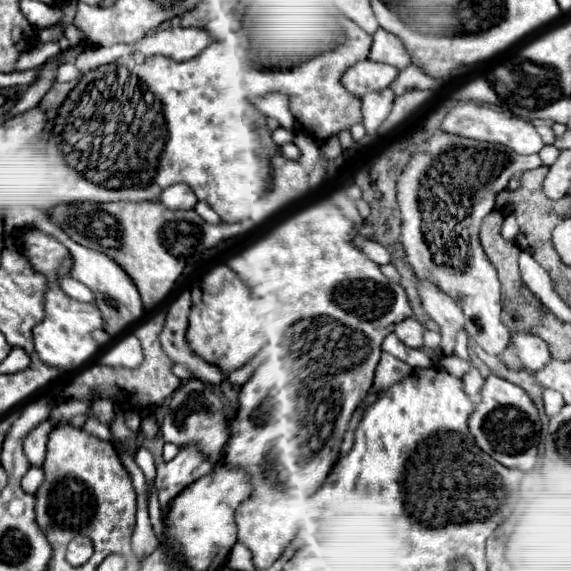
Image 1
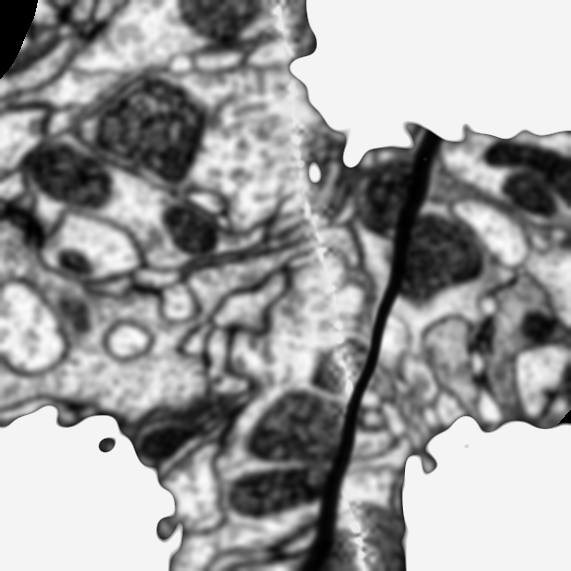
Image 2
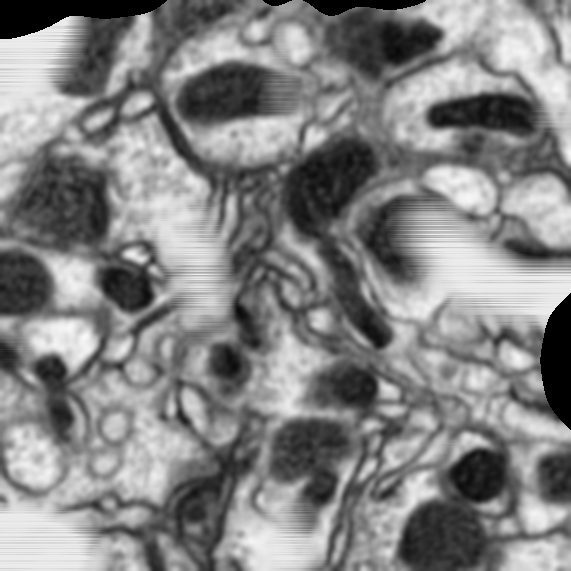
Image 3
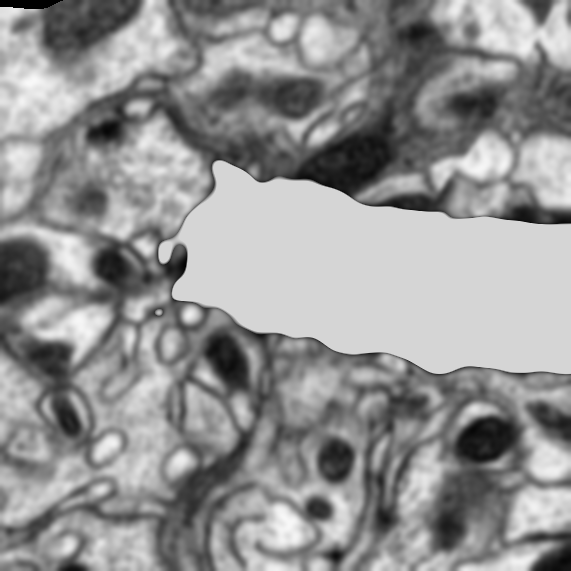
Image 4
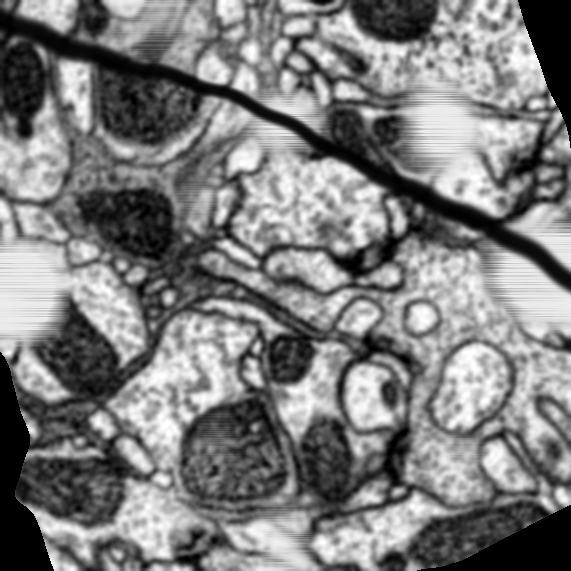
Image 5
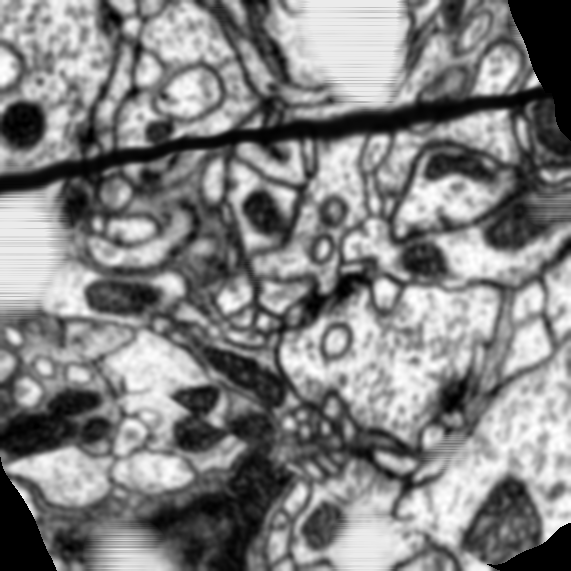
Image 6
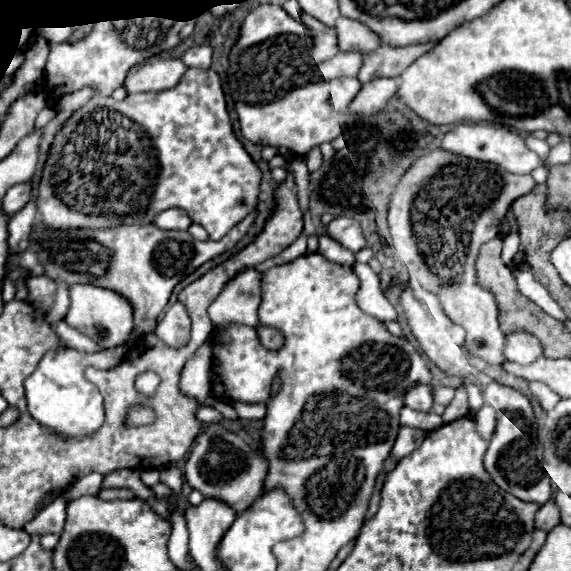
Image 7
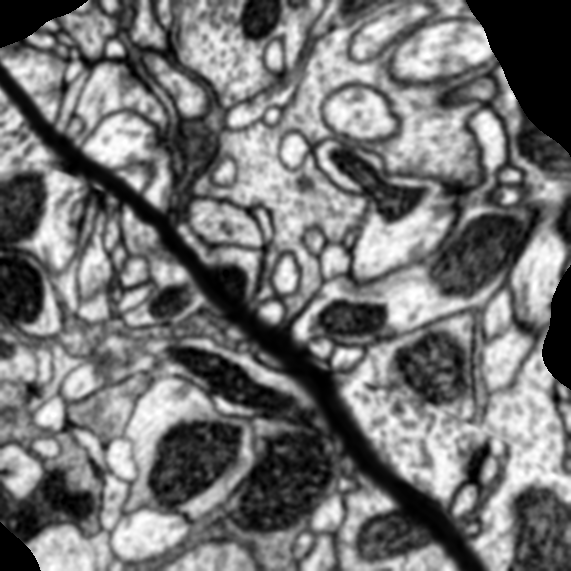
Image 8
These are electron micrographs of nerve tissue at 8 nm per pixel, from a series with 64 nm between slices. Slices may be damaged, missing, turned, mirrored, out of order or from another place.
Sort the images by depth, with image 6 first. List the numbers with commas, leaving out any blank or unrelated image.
6, 4, 8, 3, 2, 5, 7, 1

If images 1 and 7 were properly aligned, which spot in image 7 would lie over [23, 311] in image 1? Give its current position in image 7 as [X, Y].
[18, 365]

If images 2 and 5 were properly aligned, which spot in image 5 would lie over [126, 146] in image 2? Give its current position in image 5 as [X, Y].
[262, 455]

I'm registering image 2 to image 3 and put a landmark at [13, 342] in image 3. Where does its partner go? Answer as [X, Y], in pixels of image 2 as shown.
[43, 221]

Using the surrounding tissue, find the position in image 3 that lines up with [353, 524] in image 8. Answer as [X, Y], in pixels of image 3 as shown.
[302, 117]

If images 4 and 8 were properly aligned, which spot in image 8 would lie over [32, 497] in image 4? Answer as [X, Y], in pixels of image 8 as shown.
[325, 71]

